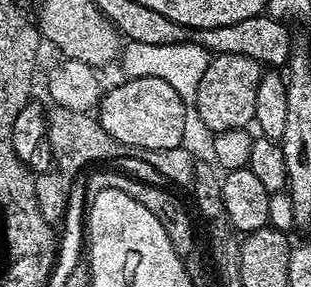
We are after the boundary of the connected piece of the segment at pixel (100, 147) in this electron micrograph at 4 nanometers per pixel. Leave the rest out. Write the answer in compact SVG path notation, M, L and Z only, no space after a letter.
M52 106L47 111L47 146L51 149L51 157L54 166L57 168L58 174L64 177L72 177L78 173L82 167L87 167L90 163L93 165L103 165L106 159L127 159L132 155L135 159L140 159L143 163L148 163L157 174L168 184L176 183L183 189L190 188L193 177L195 176L196 156L191 156L190 146L184 145L174 147L173 149L137 149L129 145L121 145L121 141L117 141L117 137L109 137L109 133L105 133L105 129L99 124L98 118L94 114L86 111L78 111L77 109L65 109L64 107Z

